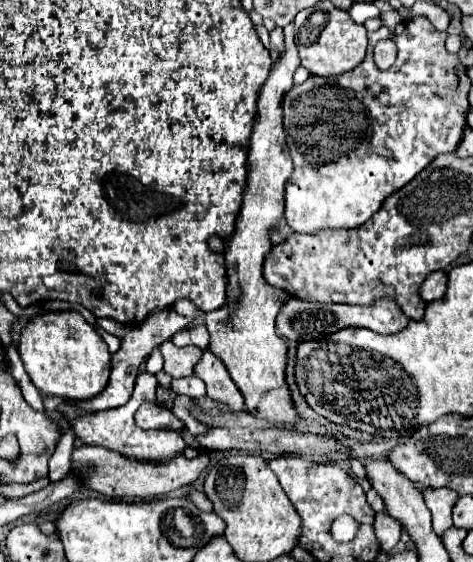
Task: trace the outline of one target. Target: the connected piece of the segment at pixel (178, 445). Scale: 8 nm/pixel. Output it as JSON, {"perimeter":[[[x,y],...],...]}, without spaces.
{"perimeter":[[[147,371],[139,373],[139,377],[135,381],[135,391],[129,399],[129,403],[125,403],[121,407],[115,407],[115,409],[107,409],[107,411],[99,411],[99,413],[87,413],[87,415],[77,417],[75,421],[71,421],[71,427],[73,427],[75,435],[85,445],[103,445],[111,451],[121,453],[127,459],[139,459],[139,461],[147,461],[147,463],[167,463],[167,461],[171,461],[179,451],[183,451],[187,447],[183,437],[175,435],[173,431],[143,431],[143,429],[135,427],[135,421],[133,421],[133,415],[139,409],[139,403],[145,403],[145,401],[157,403],[155,389],[157,389],[155,375],[151,375]]]}

